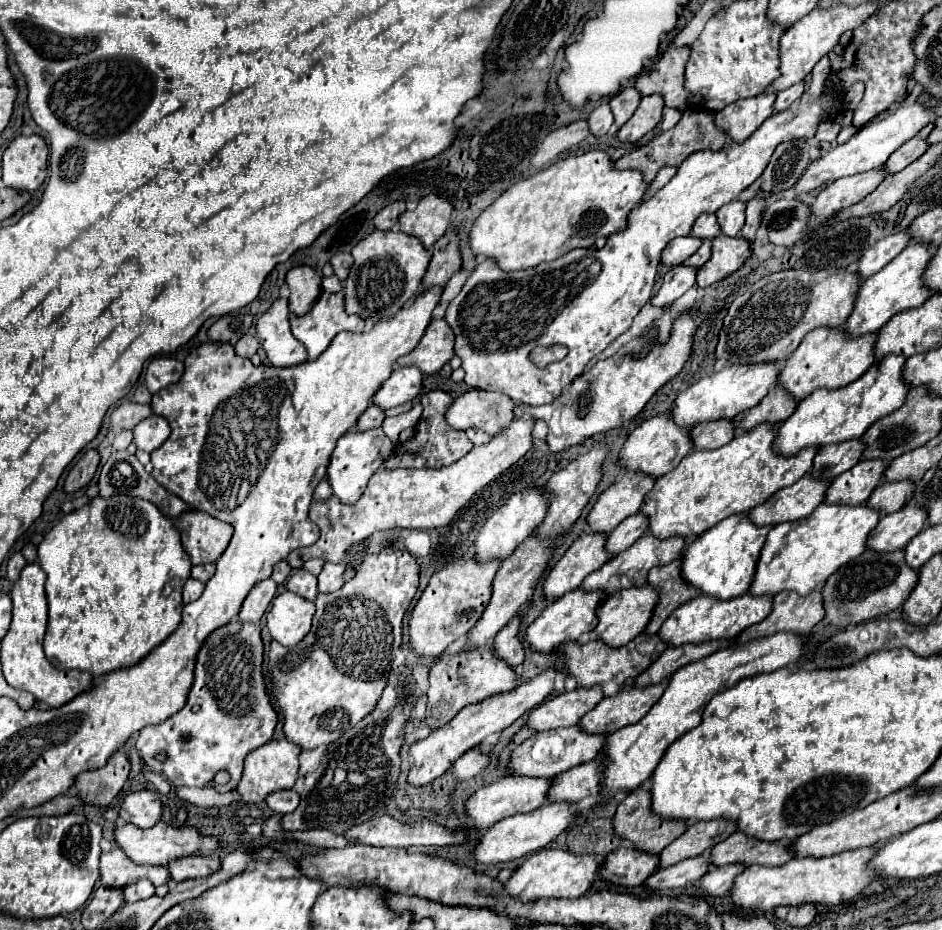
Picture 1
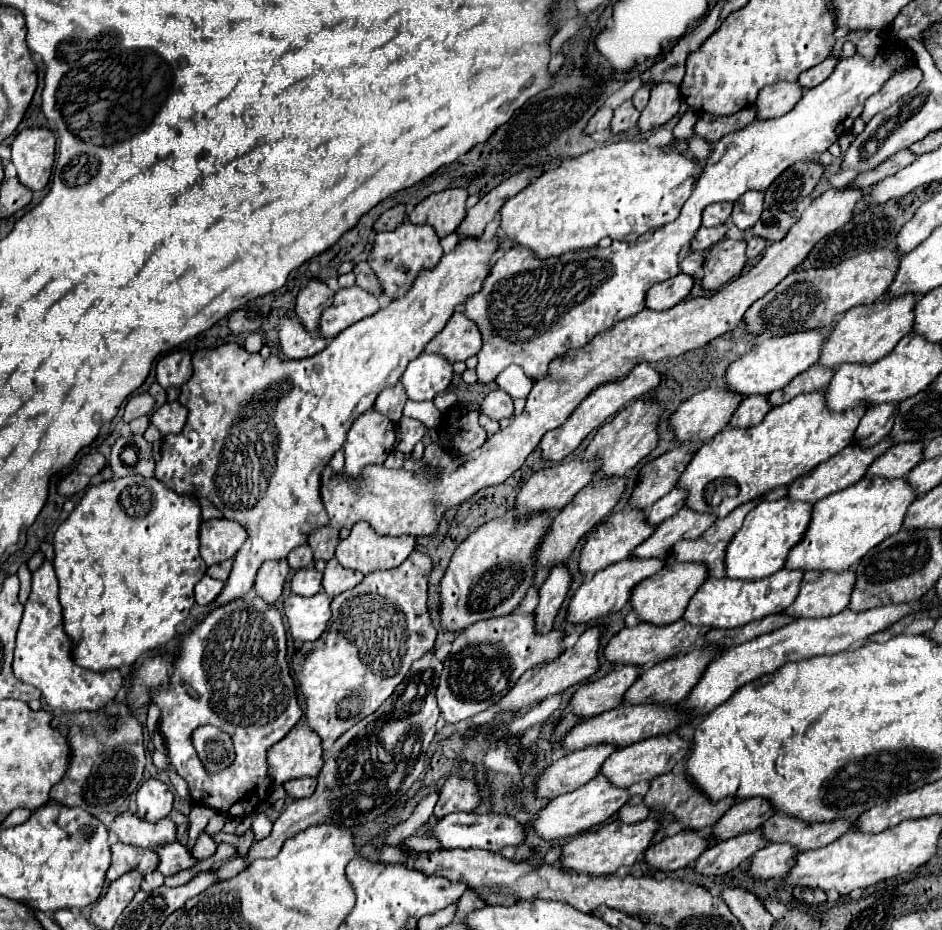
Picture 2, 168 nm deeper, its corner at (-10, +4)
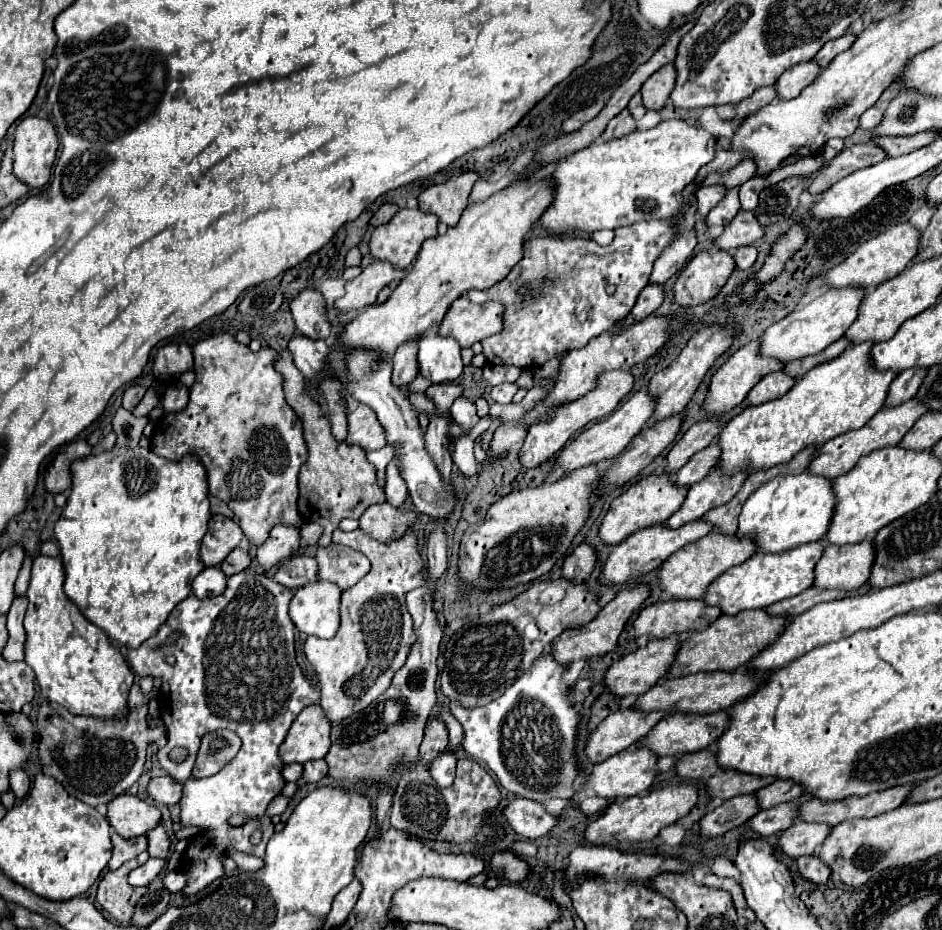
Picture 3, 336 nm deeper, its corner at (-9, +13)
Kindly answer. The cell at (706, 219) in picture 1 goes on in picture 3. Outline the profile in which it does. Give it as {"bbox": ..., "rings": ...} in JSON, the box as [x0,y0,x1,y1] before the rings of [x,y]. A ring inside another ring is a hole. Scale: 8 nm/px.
{"bbox":[697,185,727,217],"rings":[[[713,185],[713,187],[701,187],[697,191],[697,199],[699,199],[699,213],[705,217],[723,197],[725,197],[727,189],[723,185]]]}

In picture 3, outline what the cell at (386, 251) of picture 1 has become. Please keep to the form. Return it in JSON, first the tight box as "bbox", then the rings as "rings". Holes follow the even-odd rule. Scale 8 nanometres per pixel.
{"bbox":[369,203,437,269],"rings":[[[385,203],[379,207],[379,211],[371,217],[371,225],[377,227],[371,235],[371,241],[369,241],[369,249],[371,249],[371,255],[375,259],[381,259],[381,261],[389,261],[401,269],[409,267],[413,263],[413,259],[417,257],[419,249],[421,249],[421,243],[429,237],[435,237],[437,235],[437,217],[431,215],[431,213],[423,213],[421,209],[399,209],[397,205],[391,205],[391,203]]]}

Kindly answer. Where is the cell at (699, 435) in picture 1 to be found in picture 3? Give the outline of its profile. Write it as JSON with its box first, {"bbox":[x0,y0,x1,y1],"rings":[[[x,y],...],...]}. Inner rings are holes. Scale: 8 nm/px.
{"bbox":[747,371,795,405],"rings":[[[775,371],[765,375],[747,395],[749,405],[759,405],[765,401],[773,401],[779,399],[781,395],[785,395],[791,387],[795,385],[795,379],[791,375],[787,375],[785,371]]]}

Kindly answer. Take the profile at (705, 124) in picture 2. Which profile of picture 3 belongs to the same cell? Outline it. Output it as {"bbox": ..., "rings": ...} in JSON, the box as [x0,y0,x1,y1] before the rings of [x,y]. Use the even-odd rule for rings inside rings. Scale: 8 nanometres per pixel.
{"bbox":[735,85,777,115],"rings":[[[775,85],[757,89],[751,97],[747,97],[747,99],[741,101],[739,105],[735,105],[735,107],[737,107],[735,115],[749,115],[749,113],[755,113],[755,111],[759,111],[761,107],[769,105],[775,97],[777,97],[777,89],[775,89]]]}

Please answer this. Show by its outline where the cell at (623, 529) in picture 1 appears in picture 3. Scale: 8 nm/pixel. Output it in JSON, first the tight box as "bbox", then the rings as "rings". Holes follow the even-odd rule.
{"bbox":[675,441,721,487],"rings":[[[713,441],[709,447],[701,449],[699,453],[695,453],[687,465],[683,465],[683,469],[679,469],[675,473],[675,483],[689,487],[697,481],[701,481],[717,463],[719,463],[719,455],[721,455],[721,447]]]}

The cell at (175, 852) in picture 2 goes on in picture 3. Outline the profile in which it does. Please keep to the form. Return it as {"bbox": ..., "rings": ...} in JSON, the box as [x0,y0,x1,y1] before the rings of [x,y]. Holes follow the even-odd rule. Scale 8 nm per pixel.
{"bbox":[147,825,169,859],"rings":[[[157,825],[155,829],[151,829],[147,835],[147,841],[149,841],[149,847],[147,847],[147,853],[151,855],[151,857],[163,857],[165,859],[165,855],[169,853],[169,837],[165,835],[165,829],[163,829],[163,825]]]}

